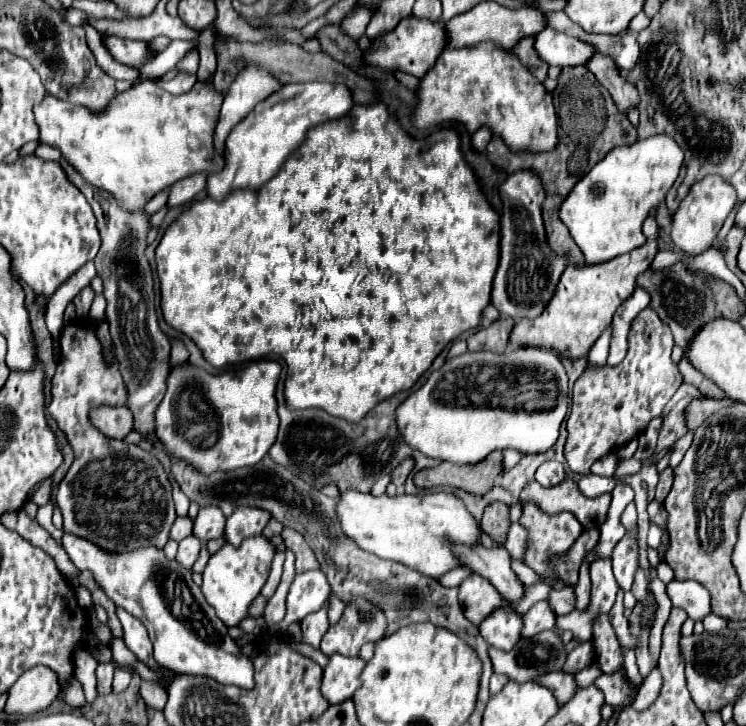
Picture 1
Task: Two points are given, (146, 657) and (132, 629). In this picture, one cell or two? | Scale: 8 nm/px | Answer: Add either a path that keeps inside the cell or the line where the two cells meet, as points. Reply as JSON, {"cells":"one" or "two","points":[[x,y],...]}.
{"cells":"one","points":[[135,644]]}

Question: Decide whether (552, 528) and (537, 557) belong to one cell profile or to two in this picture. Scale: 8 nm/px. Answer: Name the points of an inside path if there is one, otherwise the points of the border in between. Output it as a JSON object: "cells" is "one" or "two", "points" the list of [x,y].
{"cells":"one","points":[[545,543]]}

